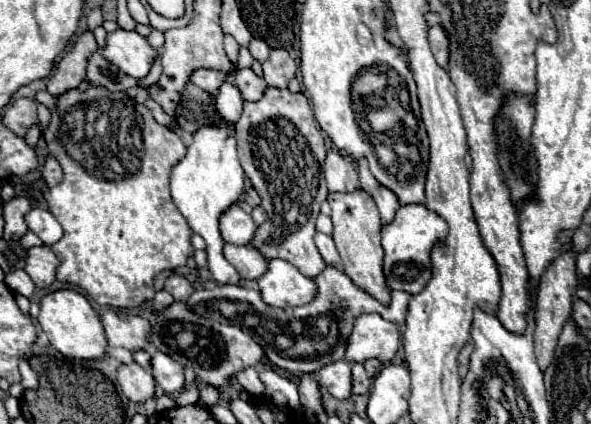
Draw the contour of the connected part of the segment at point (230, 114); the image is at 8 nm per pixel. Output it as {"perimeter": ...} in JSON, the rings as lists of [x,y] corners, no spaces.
{"perimeter":[[[222,84],[222,88],[218,90],[216,96],[216,110],[220,112],[224,126],[216,128],[216,126],[204,126],[194,134],[194,142],[188,146],[188,154],[184,160],[180,160],[174,168],[172,168],[172,180],[170,180],[170,188],[172,188],[172,200],[176,204],[176,208],[182,212],[182,216],[186,218],[188,226],[192,228],[194,234],[202,236],[206,242],[206,254],[208,254],[208,270],[212,274],[212,278],[218,284],[242,284],[240,274],[236,272],[236,268],[232,268],[232,264],[228,264],[228,260],[224,258],[224,240],[220,236],[220,216],[236,202],[244,196],[244,170],[238,162],[238,152],[236,152],[236,138],[234,138],[234,122],[240,118],[244,106],[244,98],[240,94],[240,90],[234,84]]]}

